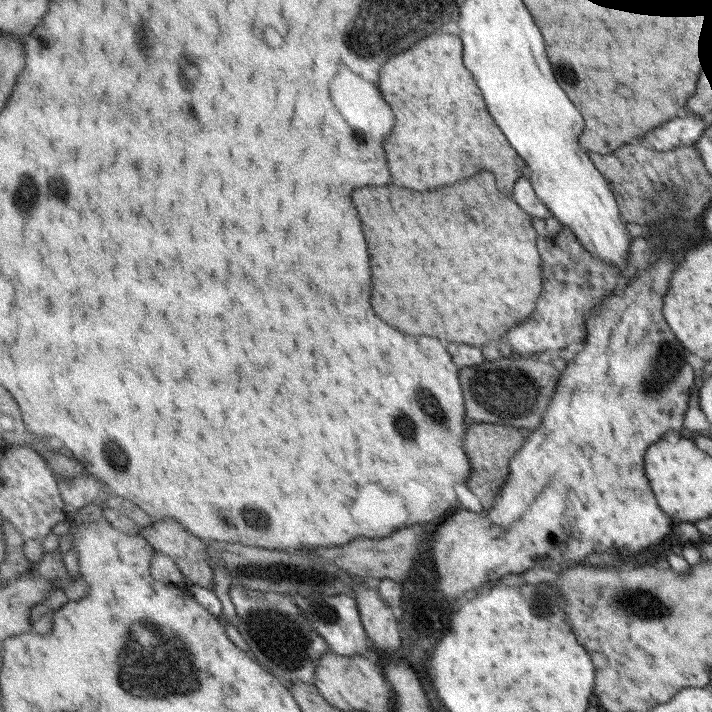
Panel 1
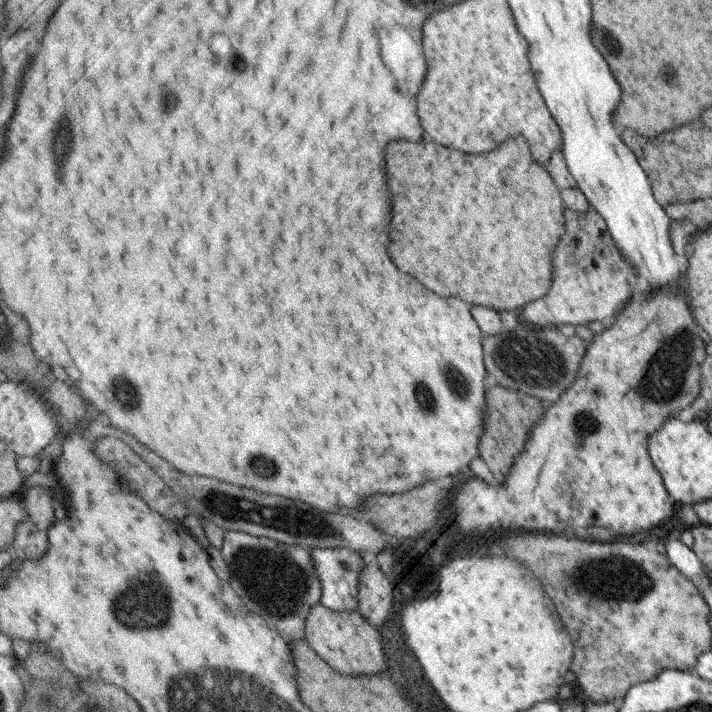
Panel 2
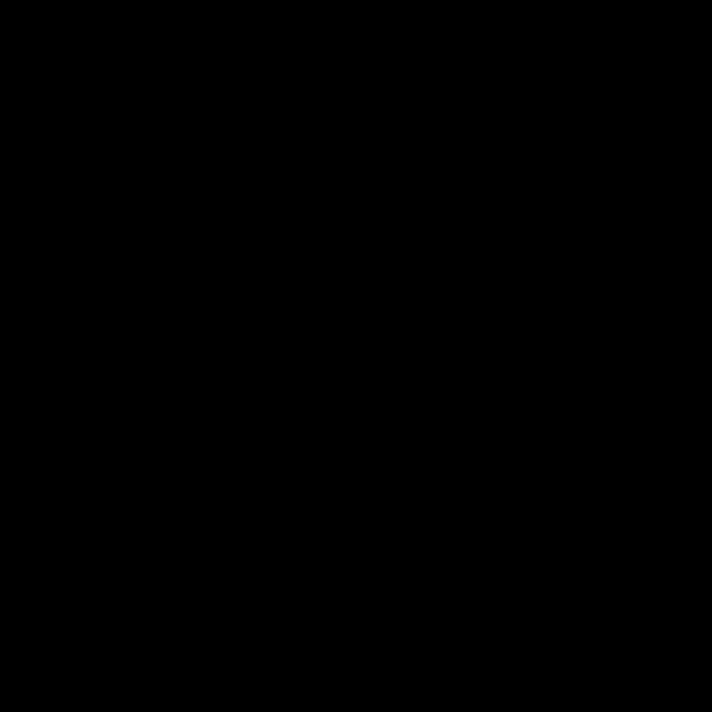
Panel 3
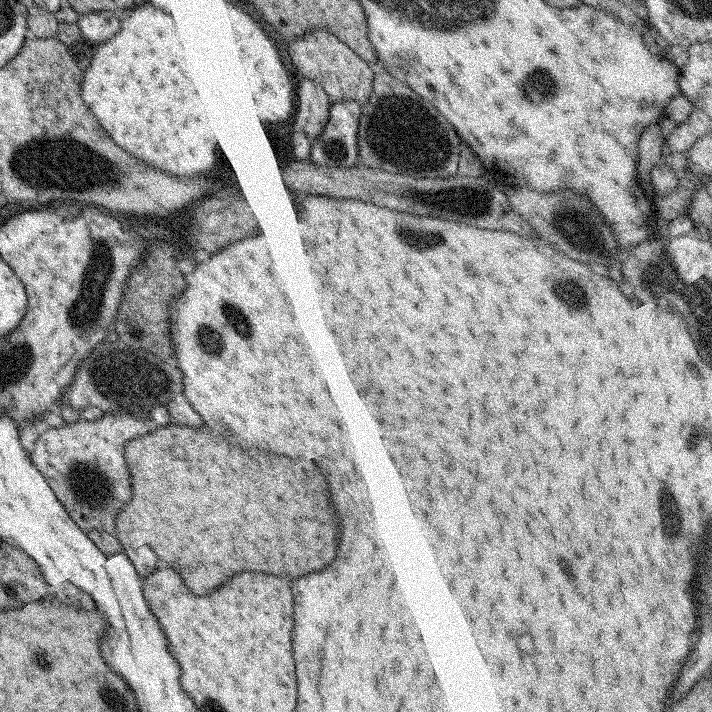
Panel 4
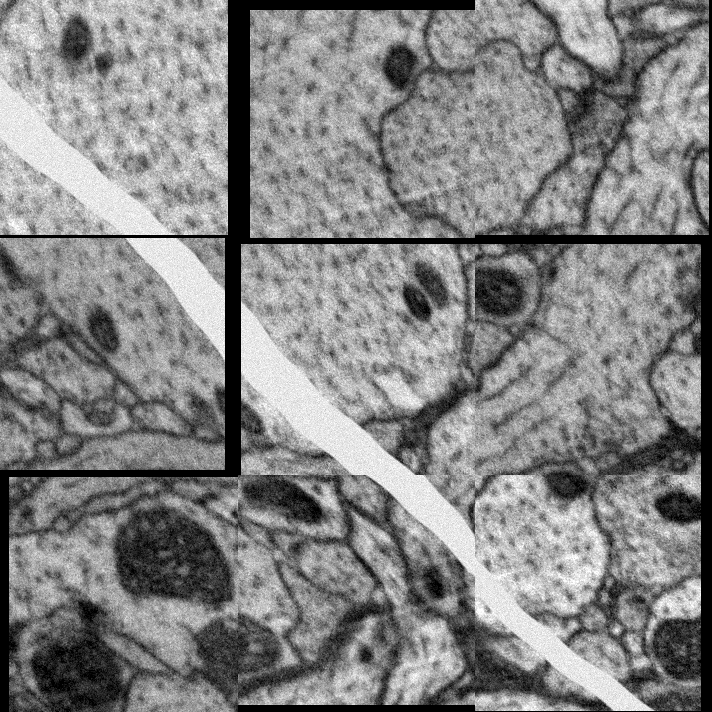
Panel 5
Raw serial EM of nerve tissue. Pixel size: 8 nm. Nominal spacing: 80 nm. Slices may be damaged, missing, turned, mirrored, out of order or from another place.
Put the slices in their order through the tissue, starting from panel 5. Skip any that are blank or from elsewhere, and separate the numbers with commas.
5, 1, 2, 4

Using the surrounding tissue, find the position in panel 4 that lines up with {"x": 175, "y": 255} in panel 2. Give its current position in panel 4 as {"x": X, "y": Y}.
{"x": 547, "y": 439}

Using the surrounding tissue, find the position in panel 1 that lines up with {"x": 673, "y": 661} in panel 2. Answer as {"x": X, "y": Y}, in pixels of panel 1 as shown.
{"x": 686, "y": 678}

